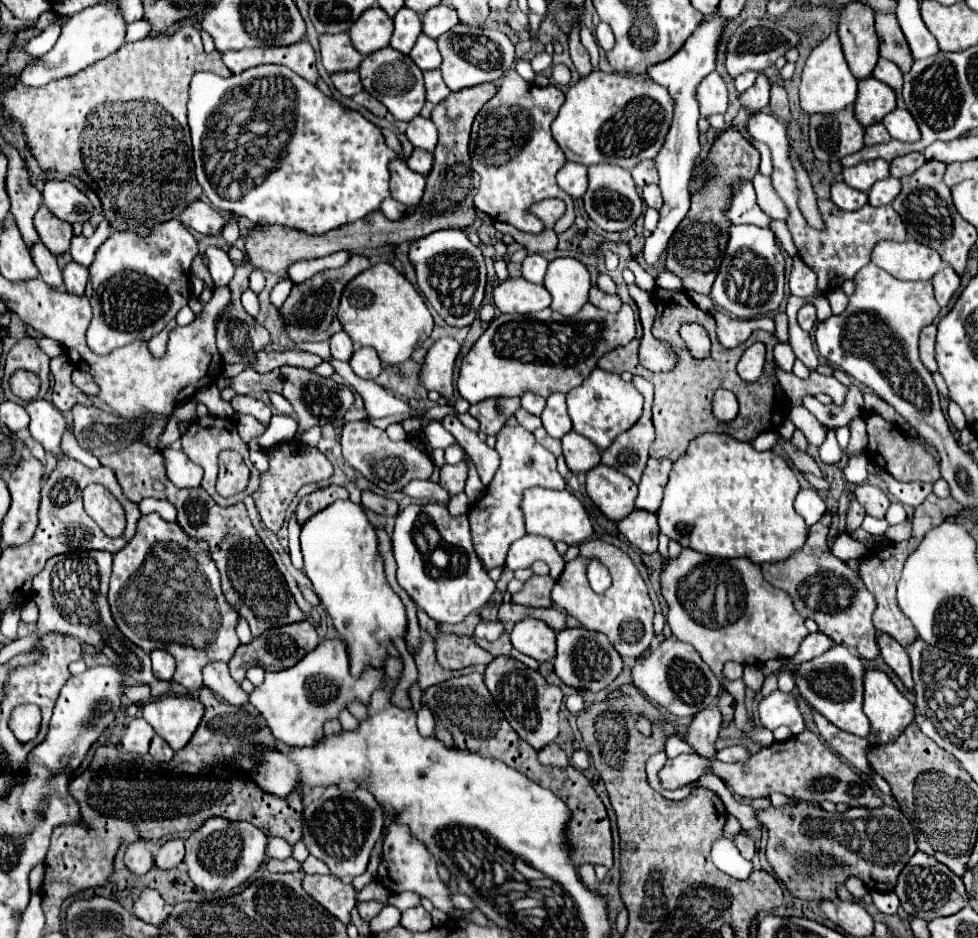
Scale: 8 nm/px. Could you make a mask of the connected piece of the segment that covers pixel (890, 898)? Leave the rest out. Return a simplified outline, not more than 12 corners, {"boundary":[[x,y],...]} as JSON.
{"boundary":[[871,890],[881,914],[897,914],[899,900],[893,892]]}

